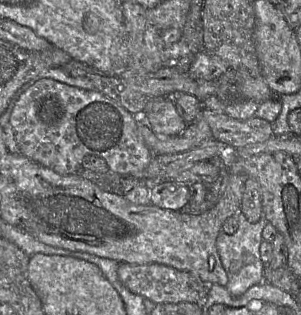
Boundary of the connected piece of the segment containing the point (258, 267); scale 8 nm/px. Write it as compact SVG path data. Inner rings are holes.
M241 211L237 212L237 219L238 229L234 234L228 235L220 231L216 238L216 248L228 277L225 287L233 297L242 296L250 287L264 280L265 265L260 258L260 244L263 241L262 230L268 223L264 216L259 221L250 223Z

